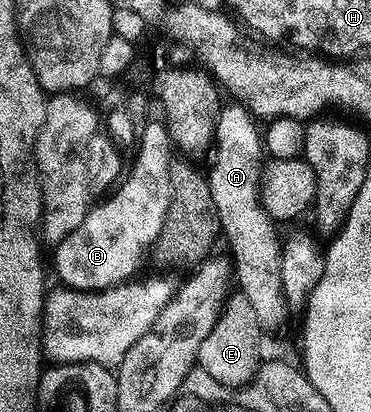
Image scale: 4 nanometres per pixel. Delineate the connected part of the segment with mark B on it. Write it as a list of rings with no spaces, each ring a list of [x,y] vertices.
[[[162,121],[151,122],[138,135],[139,155],[135,167],[126,174],[113,192],[108,193],[73,228],[73,232],[58,239],[55,250],[55,270],[64,287],[78,292],[100,292],[111,286],[132,281],[143,266],[151,245],[160,241],[167,213],[171,210],[169,164],[173,157],[170,132]]]

